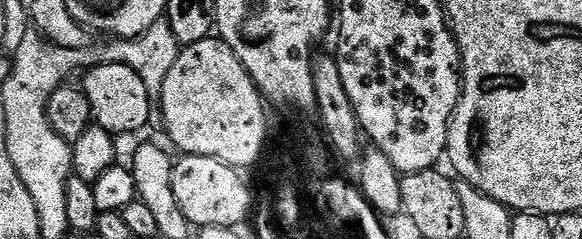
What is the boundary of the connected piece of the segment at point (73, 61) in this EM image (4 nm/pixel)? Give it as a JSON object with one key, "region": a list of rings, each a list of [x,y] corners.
{"region":[[[162,18],[156,21],[153,26],[150,26],[145,35],[140,35],[136,39],[109,39],[99,45],[95,43],[88,44],[85,49],[65,49],[64,47],[58,48],[59,54],[59,67],[65,74],[71,75],[75,70],[91,70],[92,68],[103,64],[125,64],[145,83],[148,97],[150,97],[150,111],[149,111],[149,124],[151,129],[162,132],[166,126],[164,123],[163,111],[163,91],[165,79],[169,75],[173,64],[179,56],[181,44],[176,40],[176,35],[172,31],[167,21]]]}

